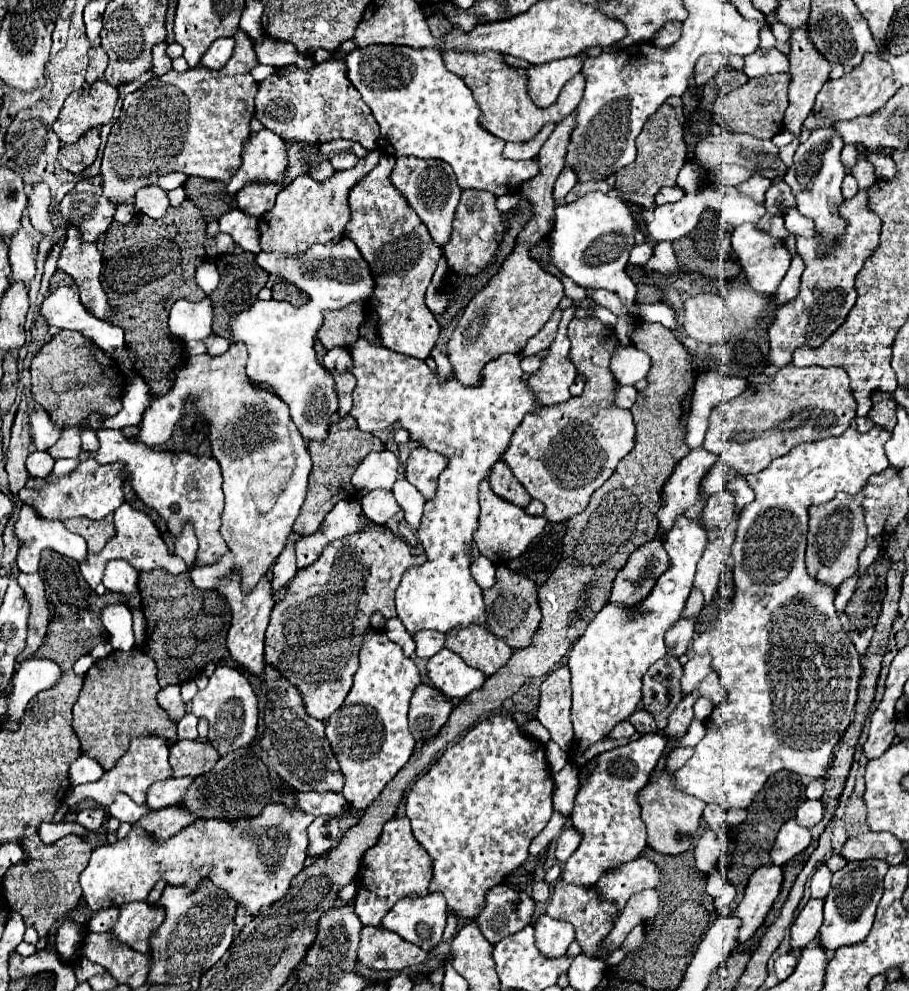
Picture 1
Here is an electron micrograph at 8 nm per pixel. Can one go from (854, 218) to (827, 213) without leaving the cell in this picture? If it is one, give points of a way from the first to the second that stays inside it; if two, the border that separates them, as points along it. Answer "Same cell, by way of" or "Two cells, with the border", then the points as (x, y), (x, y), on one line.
Two cells, with the border (815, 238), (820, 241), (820, 253), (827, 253), (835, 248), (837, 240), (845, 231), (845, 221), (839, 216), (839, 206), (844, 202), (845, 198)

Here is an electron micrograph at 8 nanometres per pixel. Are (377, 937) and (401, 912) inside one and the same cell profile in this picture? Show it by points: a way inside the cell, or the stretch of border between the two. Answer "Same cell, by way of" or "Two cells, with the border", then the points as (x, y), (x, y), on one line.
Two cells, with the border (383, 926), (387, 930), (401, 936), (403, 940), (415, 944), (415, 946), (419, 946), (419, 948), (429, 953)

